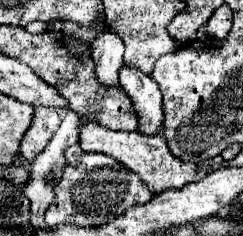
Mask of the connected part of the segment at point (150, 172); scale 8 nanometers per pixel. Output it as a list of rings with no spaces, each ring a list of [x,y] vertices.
[[[84,120],[84,128],[80,128],[80,148],[84,152],[100,152],[100,154],[112,156],[116,162],[136,172],[144,180],[144,184],[150,188],[152,194],[160,194],[168,188],[182,188],[184,184],[194,180],[198,170],[196,164],[190,164],[190,162],[186,164],[176,156],[172,156],[162,134],[142,136],[140,132],[112,132],[88,120]]]

